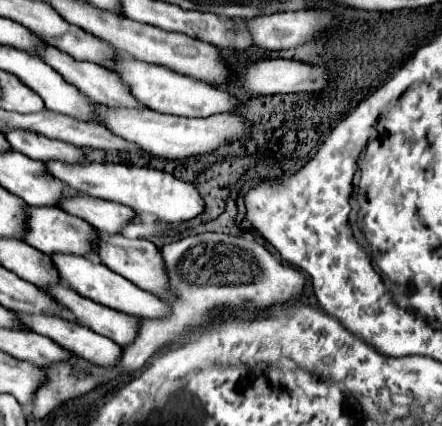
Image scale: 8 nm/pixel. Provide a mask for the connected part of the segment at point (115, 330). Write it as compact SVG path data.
M52 284L46 290L52 294L54 300L64 304L82 326L114 340L120 346L132 344L132 340L136 338L136 318L134 316L122 314L104 304L96 304L94 300L84 298L76 290L62 286L62 284Z

